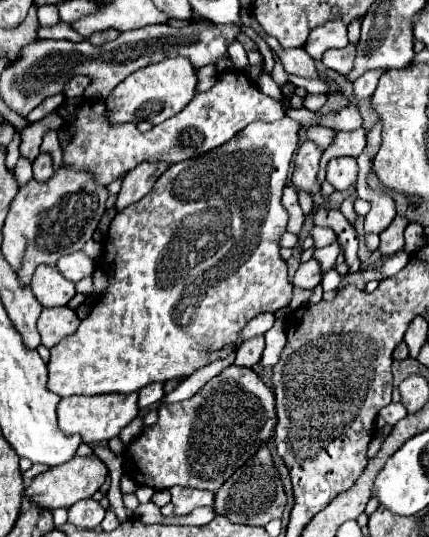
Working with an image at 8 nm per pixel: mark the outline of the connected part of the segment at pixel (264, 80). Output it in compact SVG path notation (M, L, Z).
M262 72L260 75L257 81L257 86L261 92L275 98L276 100L279 100L279 102L284 100L281 88L275 83L272 77L265 72Z

